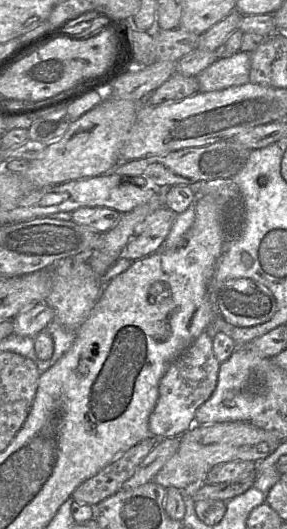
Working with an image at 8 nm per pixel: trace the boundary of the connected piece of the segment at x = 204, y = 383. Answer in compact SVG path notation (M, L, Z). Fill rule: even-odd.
M205 331L169 365L160 381L159 397L149 417L149 430L153 437L181 436L192 427L196 410L216 388L220 364L213 352L213 336Z

